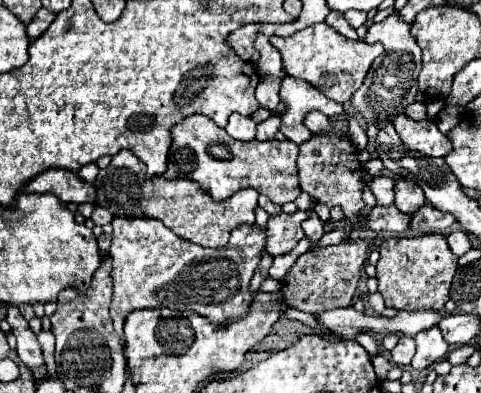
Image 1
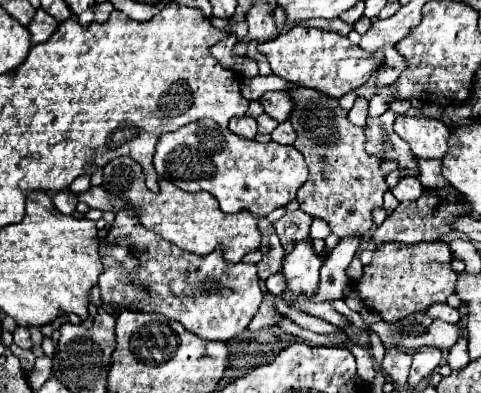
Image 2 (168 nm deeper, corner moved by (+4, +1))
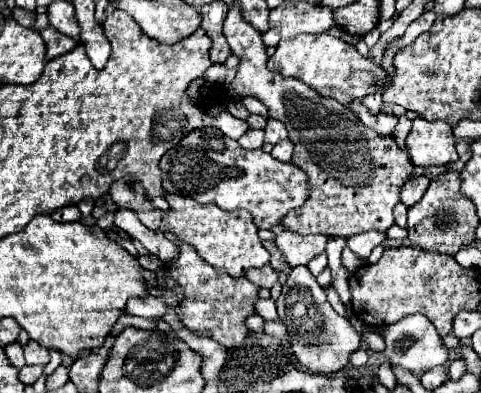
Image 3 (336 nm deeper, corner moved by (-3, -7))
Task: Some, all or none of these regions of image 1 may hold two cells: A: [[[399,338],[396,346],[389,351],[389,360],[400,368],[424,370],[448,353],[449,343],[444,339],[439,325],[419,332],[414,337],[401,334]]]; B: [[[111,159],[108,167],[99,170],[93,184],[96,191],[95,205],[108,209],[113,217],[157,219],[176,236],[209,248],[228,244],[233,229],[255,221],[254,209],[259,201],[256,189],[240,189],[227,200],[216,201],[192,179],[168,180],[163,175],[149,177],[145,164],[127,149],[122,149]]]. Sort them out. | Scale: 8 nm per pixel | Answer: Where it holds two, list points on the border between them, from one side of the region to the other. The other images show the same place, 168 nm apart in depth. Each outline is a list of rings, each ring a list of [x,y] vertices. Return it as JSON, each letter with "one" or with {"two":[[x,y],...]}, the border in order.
{"A":{"two":[[413,337],[416,347],[409,362],[410,366]]},"B":"one"}

